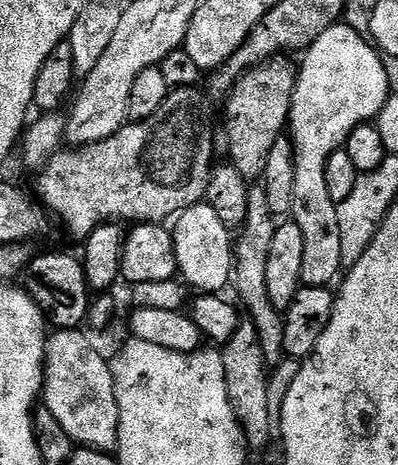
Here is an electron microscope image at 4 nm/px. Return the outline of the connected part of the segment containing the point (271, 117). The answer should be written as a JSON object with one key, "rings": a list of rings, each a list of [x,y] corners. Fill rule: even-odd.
{"rings":[[[274,58],[262,66],[252,68],[235,82],[237,84],[227,102],[225,138],[231,156],[229,162],[247,182],[262,177],[268,164],[269,152],[284,133],[290,119],[297,68],[285,60]]]}

